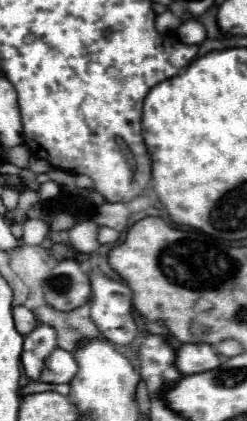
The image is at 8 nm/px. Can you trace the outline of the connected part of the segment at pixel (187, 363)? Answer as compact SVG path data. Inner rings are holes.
M186 343L186 345L180 345L176 353L176 367L178 371L182 371L182 375L210 371L218 365L220 365L218 353L206 343L200 343L200 345Z

